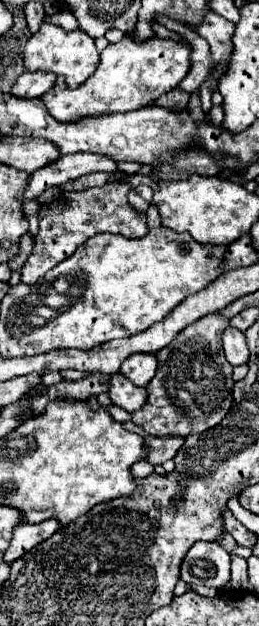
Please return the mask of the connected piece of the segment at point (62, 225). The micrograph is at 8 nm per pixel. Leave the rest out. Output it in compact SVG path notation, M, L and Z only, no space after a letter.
M118 182L118 184L106 184L104 188L72 192L72 202L60 200L42 206L40 232L34 238L34 252L22 266L22 282L30 286L36 284L50 268L72 256L78 246L82 246L88 238L92 238L98 232L112 232L126 238L142 238L148 232L146 216L130 208L128 192L130 184Z

